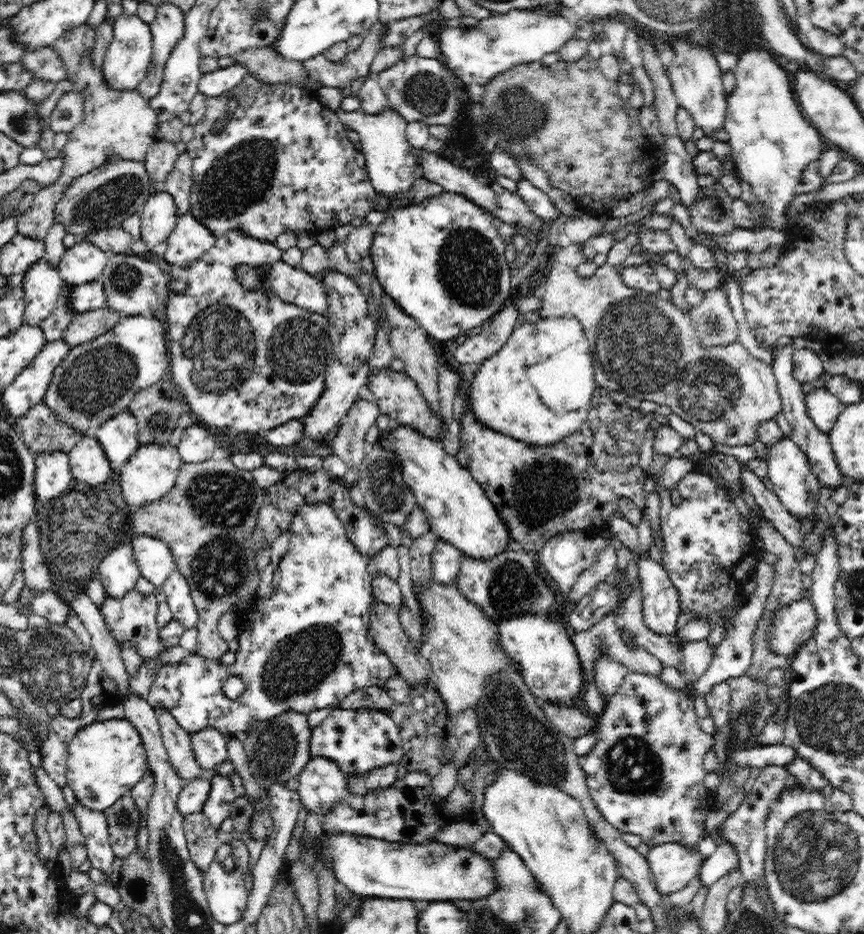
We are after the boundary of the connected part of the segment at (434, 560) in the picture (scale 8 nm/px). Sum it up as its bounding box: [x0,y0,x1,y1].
[431,539,464,585]

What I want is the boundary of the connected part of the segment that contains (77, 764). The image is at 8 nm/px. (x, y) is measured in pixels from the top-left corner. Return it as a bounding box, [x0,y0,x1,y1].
[67,718,148,812]

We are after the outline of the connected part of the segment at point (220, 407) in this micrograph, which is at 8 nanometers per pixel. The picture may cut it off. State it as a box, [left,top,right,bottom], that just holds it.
[166,230,333,434]

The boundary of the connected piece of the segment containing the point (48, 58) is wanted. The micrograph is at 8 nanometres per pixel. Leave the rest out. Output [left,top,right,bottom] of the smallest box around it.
[21,46,68,82]

